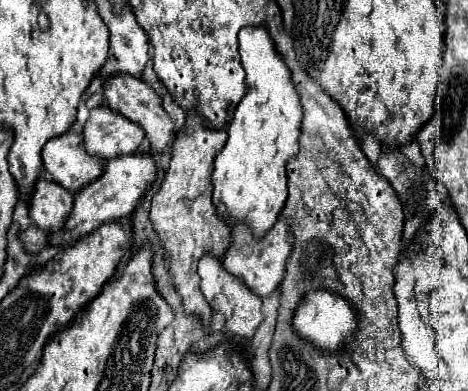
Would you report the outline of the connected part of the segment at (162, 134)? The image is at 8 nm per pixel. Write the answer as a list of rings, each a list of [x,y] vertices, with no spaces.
[[[113,74],[113,76],[103,78],[103,94],[105,94],[107,104],[113,110],[119,110],[129,120],[139,122],[139,126],[147,132],[147,138],[149,138],[153,150],[163,154],[169,148],[169,142],[175,134],[175,126],[173,126],[169,114],[163,110],[161,98],[155,94],[155,90],[147,82],[143,82],[141,78],[131,78],[129,74]]]

